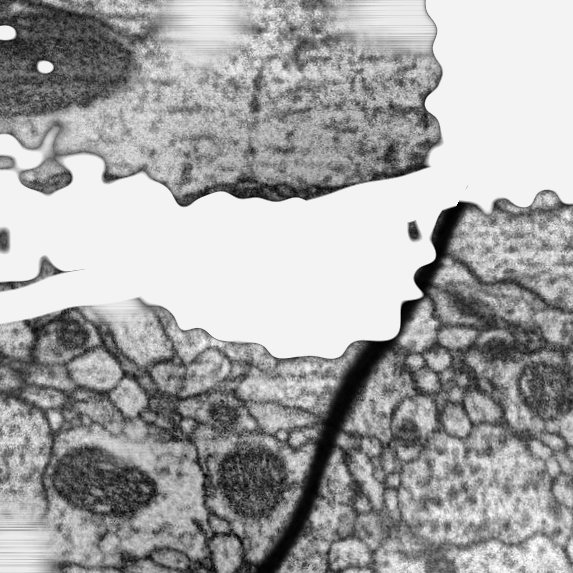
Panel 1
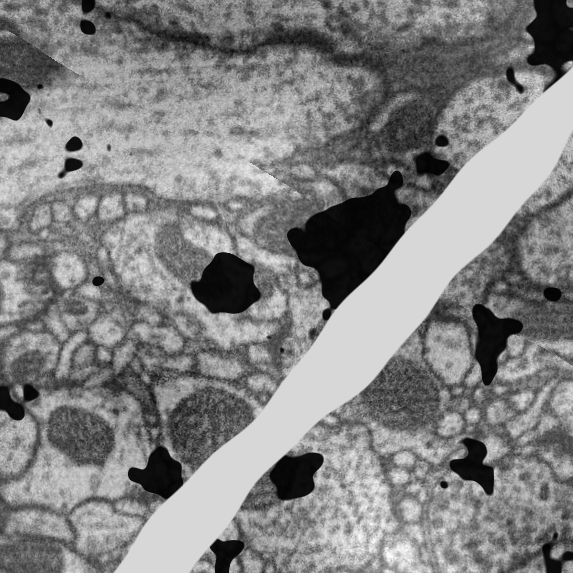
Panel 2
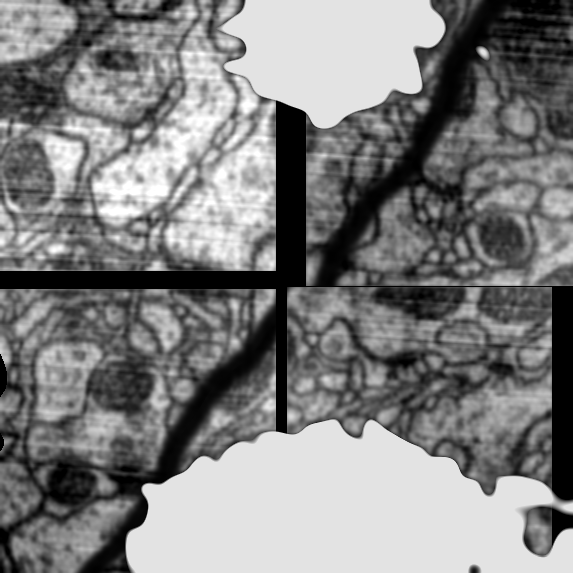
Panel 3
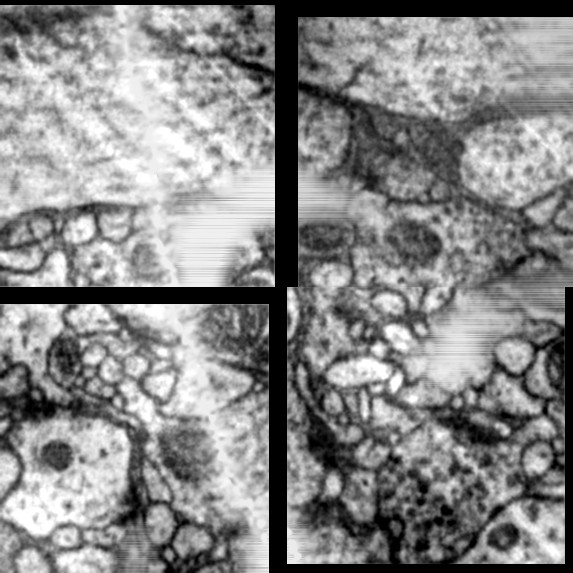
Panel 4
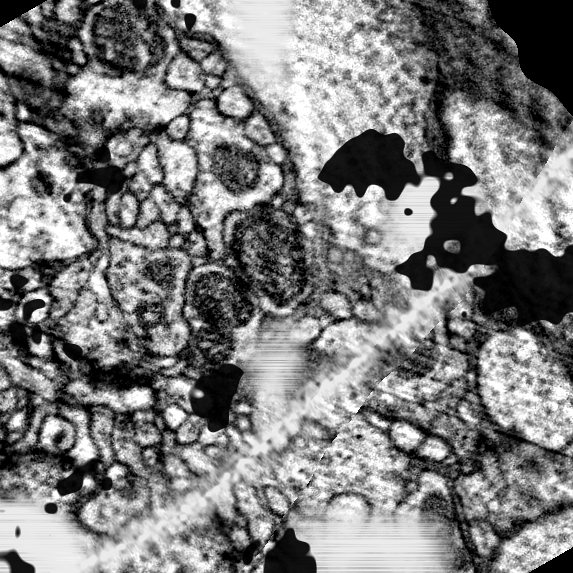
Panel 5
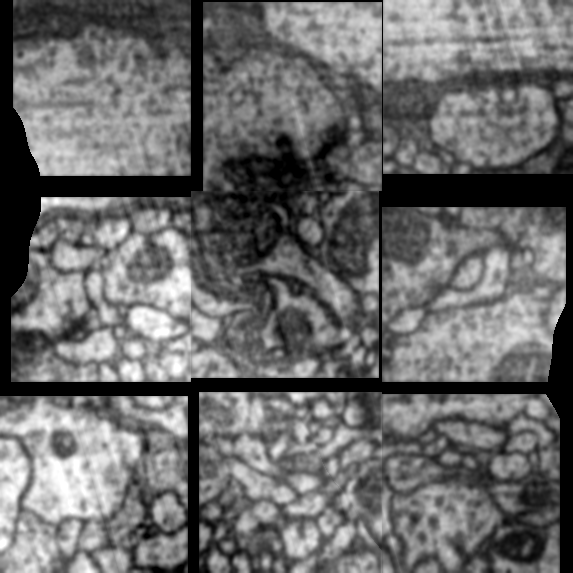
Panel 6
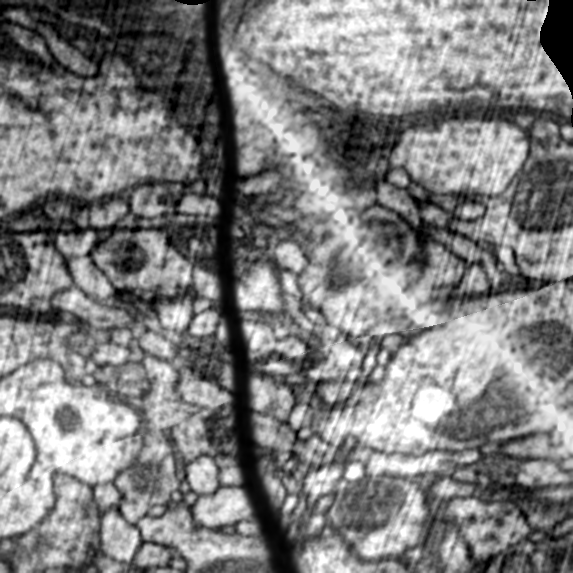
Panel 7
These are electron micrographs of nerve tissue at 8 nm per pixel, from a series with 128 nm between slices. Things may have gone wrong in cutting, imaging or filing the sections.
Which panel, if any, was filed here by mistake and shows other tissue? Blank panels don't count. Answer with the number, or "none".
3

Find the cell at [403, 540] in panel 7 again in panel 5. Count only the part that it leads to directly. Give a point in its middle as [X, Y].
[121, 495]

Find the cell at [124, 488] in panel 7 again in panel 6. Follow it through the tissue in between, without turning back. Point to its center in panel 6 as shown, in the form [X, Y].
[95, 535]

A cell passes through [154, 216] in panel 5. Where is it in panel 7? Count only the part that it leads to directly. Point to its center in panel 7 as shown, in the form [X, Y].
[205, 424]

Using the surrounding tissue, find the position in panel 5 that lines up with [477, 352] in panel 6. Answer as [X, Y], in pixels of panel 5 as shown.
[351, 474]

